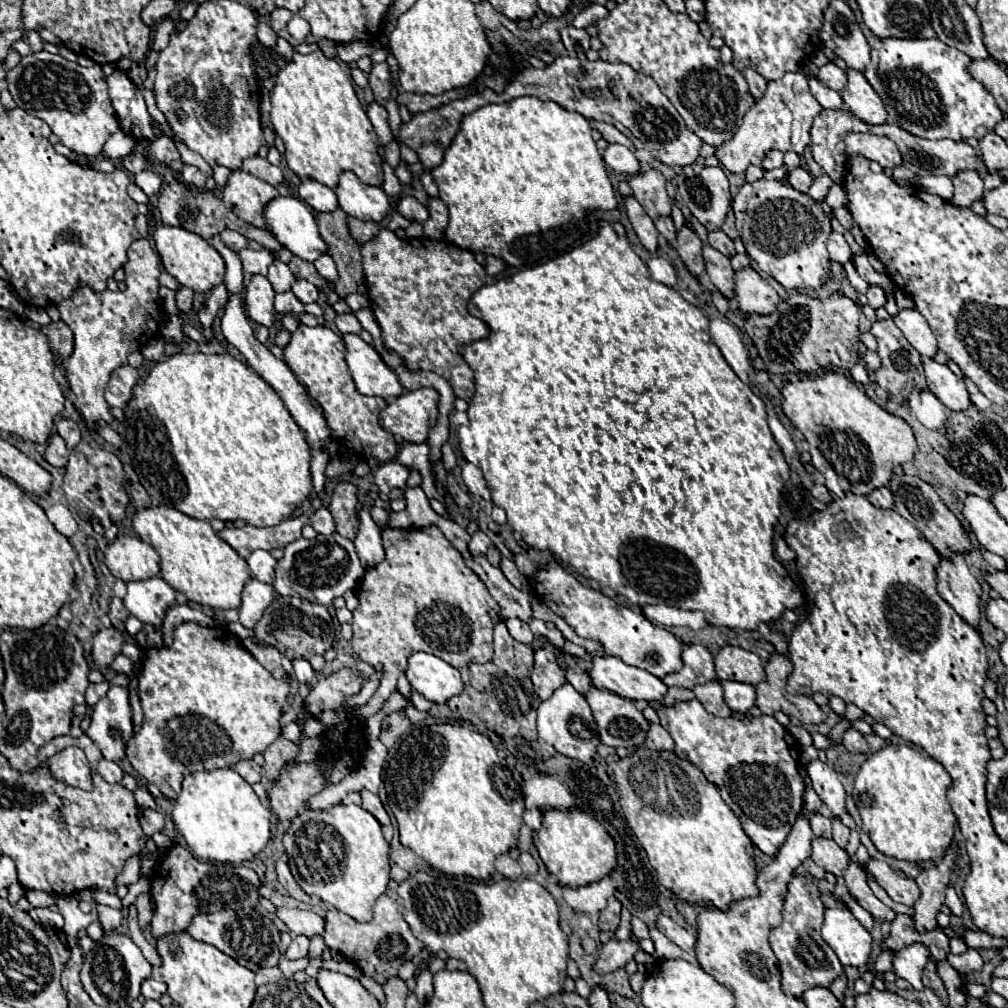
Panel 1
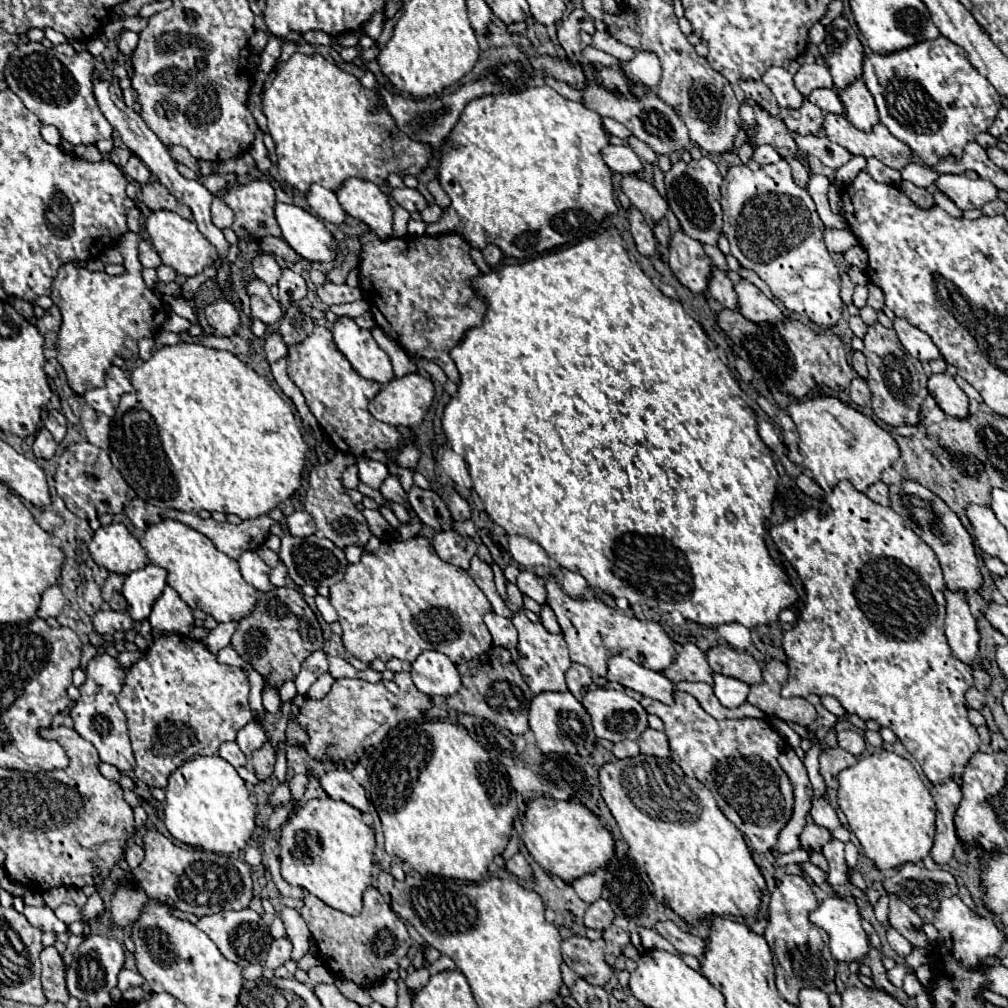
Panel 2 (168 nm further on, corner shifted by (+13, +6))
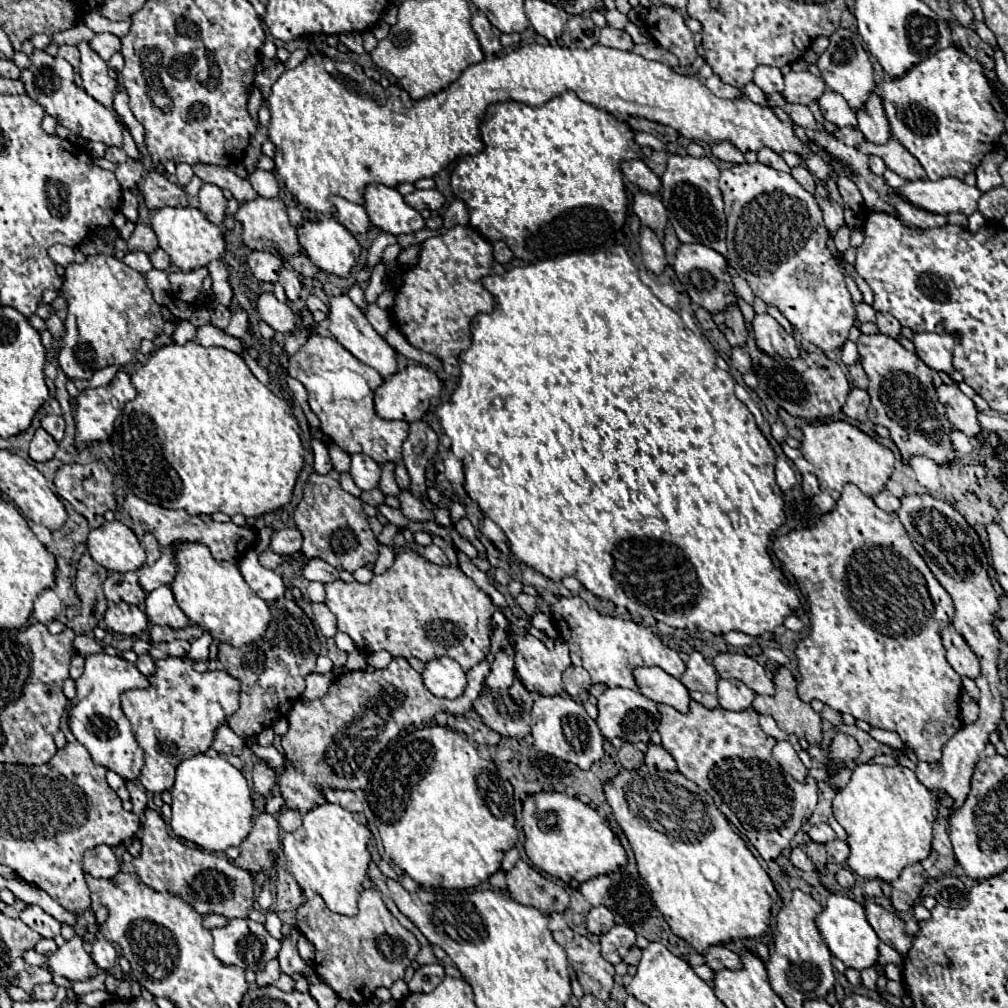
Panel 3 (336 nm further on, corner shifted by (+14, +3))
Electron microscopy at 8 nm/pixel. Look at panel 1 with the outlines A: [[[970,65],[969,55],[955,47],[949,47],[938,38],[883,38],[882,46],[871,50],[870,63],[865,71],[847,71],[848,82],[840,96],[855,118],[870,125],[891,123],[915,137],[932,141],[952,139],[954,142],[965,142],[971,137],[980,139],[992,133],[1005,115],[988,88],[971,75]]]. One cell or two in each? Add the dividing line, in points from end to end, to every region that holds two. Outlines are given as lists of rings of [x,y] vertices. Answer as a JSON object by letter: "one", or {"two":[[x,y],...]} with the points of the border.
{"A":{"two":[[863,72],[865,79],[884,105],[887,122]]}}

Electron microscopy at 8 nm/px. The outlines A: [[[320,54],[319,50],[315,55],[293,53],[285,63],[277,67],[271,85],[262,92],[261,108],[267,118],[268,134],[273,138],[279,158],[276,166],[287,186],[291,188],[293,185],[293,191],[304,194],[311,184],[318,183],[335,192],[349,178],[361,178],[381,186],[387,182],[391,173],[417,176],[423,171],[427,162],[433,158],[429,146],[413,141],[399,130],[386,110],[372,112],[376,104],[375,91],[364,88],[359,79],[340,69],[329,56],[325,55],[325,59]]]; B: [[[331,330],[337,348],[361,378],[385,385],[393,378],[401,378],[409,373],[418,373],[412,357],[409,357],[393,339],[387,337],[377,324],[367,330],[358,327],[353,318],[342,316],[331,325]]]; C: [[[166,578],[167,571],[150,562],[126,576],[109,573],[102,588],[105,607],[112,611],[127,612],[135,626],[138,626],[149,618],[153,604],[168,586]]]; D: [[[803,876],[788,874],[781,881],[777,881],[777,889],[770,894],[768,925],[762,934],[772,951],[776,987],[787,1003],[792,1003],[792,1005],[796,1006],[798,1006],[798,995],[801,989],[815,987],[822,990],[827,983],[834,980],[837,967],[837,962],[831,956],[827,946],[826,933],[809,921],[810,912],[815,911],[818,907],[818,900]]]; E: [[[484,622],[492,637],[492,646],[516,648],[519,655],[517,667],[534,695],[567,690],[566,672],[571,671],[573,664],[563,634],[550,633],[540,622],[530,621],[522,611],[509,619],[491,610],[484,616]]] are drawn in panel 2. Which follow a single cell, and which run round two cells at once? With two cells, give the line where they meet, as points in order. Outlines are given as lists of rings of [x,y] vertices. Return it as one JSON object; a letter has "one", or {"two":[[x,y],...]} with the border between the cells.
{"A":"one","B":{"two":[[370,330],[372,339],[388,356],[393,374],[396,377]]},"C":{"two":[[125,576],[121,584],[121,593],[127,603],[127,611]]},"D":"one","E":{"two":[[512,619],[512,624],[517,632],[516,647]]}}

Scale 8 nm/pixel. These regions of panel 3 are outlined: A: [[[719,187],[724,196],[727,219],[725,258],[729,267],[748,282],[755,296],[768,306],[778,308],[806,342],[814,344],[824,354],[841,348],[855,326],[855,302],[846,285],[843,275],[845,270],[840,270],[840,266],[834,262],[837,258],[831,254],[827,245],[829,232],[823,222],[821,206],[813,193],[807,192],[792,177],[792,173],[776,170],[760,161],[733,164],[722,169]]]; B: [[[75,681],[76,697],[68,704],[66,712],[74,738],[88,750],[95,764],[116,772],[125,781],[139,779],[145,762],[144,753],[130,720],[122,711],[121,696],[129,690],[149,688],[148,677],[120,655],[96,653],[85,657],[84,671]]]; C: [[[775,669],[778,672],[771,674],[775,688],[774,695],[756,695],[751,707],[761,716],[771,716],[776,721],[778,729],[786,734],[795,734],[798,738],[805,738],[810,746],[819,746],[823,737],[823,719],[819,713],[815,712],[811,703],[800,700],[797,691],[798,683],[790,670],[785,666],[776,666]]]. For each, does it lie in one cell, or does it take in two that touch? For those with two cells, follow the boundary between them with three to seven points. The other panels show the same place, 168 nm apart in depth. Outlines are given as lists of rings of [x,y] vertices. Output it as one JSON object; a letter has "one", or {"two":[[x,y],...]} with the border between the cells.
{"A":"one","B":"one","C":"one"}

